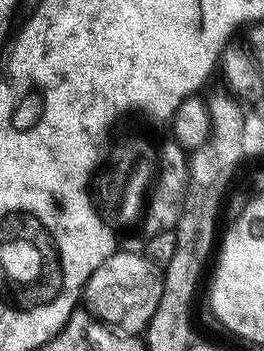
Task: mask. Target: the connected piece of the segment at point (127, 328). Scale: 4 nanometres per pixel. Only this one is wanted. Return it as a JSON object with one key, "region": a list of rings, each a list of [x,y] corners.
{"region":[[[118,251],[112,253],[85,284],[83,305],[98,321],[110,327],[119,327],[122,334],[137,335],[148,329],[149,320],[155,315],[155,307],[159,307],[162,295],[162,270],[148,256]]]}

